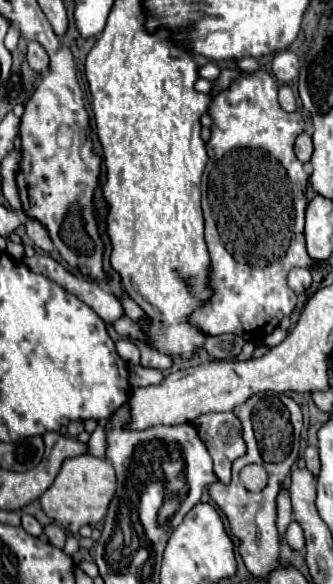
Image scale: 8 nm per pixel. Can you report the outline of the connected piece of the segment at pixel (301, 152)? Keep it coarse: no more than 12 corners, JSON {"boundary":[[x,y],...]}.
{"boundary":[[307,132],[295,140],[295,154],[301,162],[313,156],[313,140]]}

